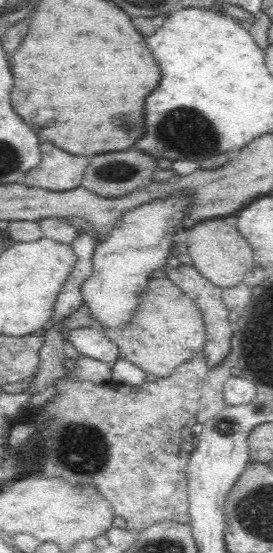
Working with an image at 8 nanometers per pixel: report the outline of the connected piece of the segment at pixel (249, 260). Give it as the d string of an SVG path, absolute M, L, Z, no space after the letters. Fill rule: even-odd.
M236 213L222 218L206 219L191 224L186 229L188 254L192 258L192 263L196 271L199 271L208 281L221 289L236 287L243 281L246 272L255 265L252 246L239 234L234 222L237 220Z

